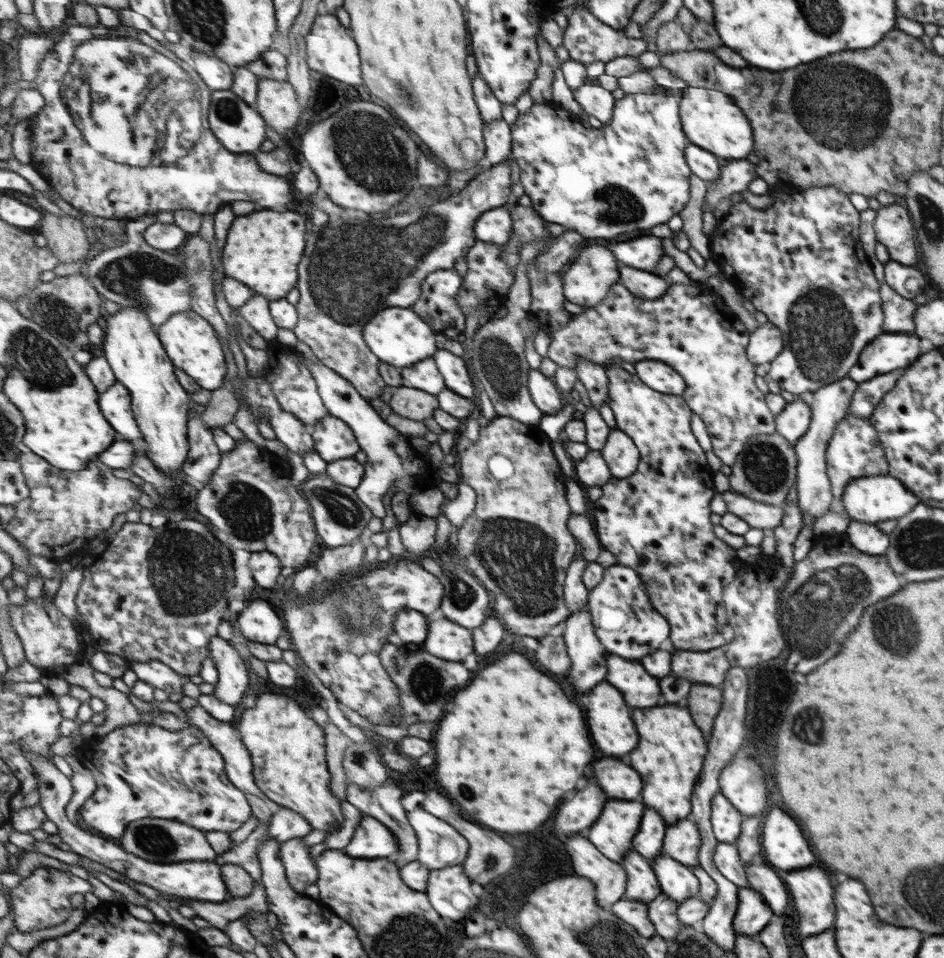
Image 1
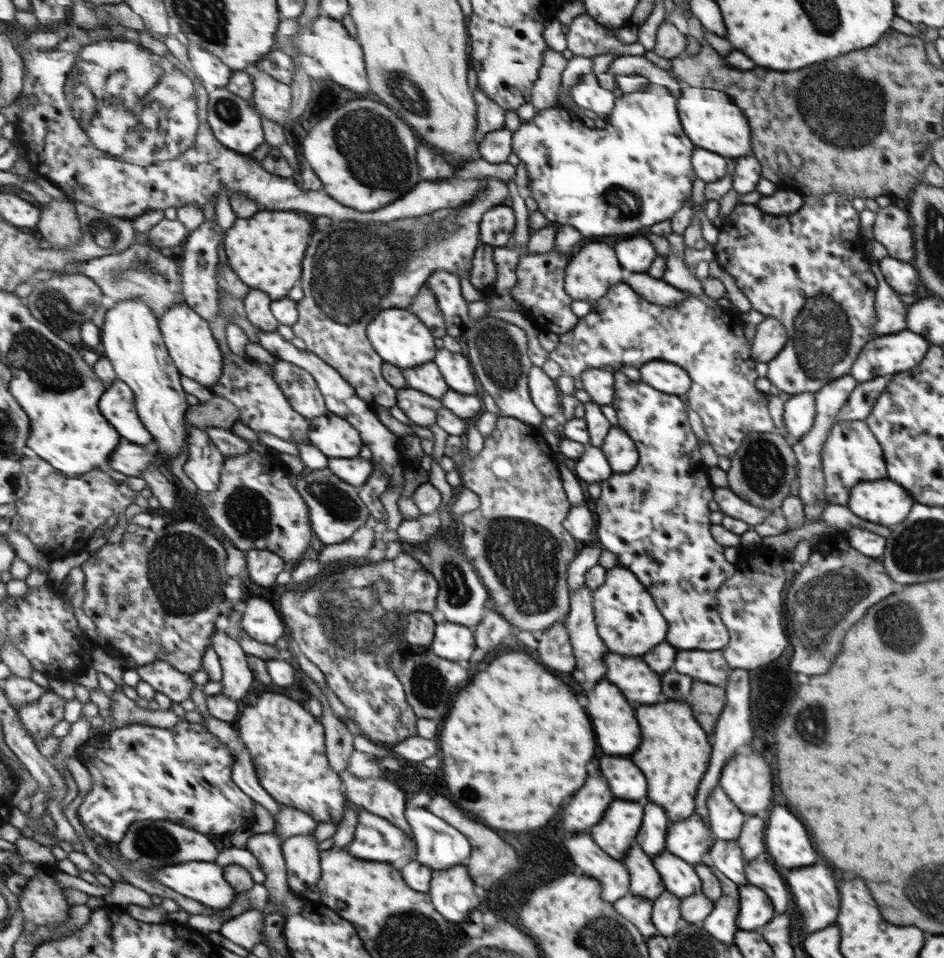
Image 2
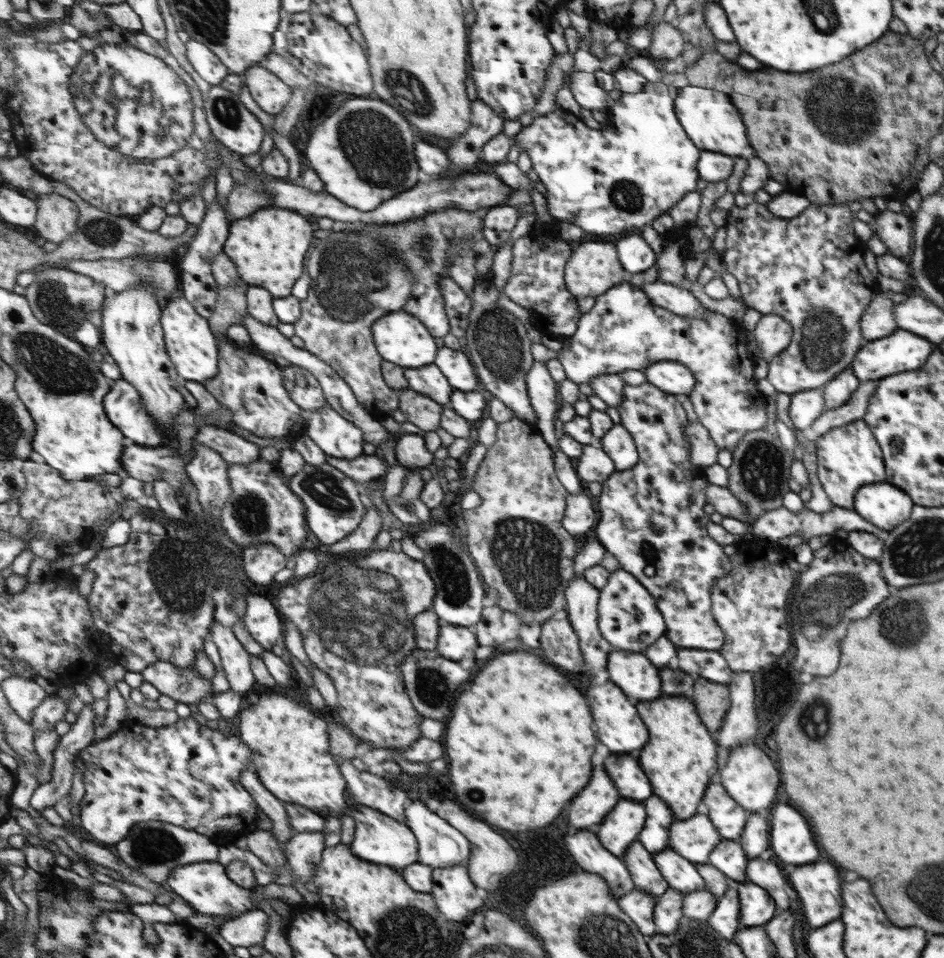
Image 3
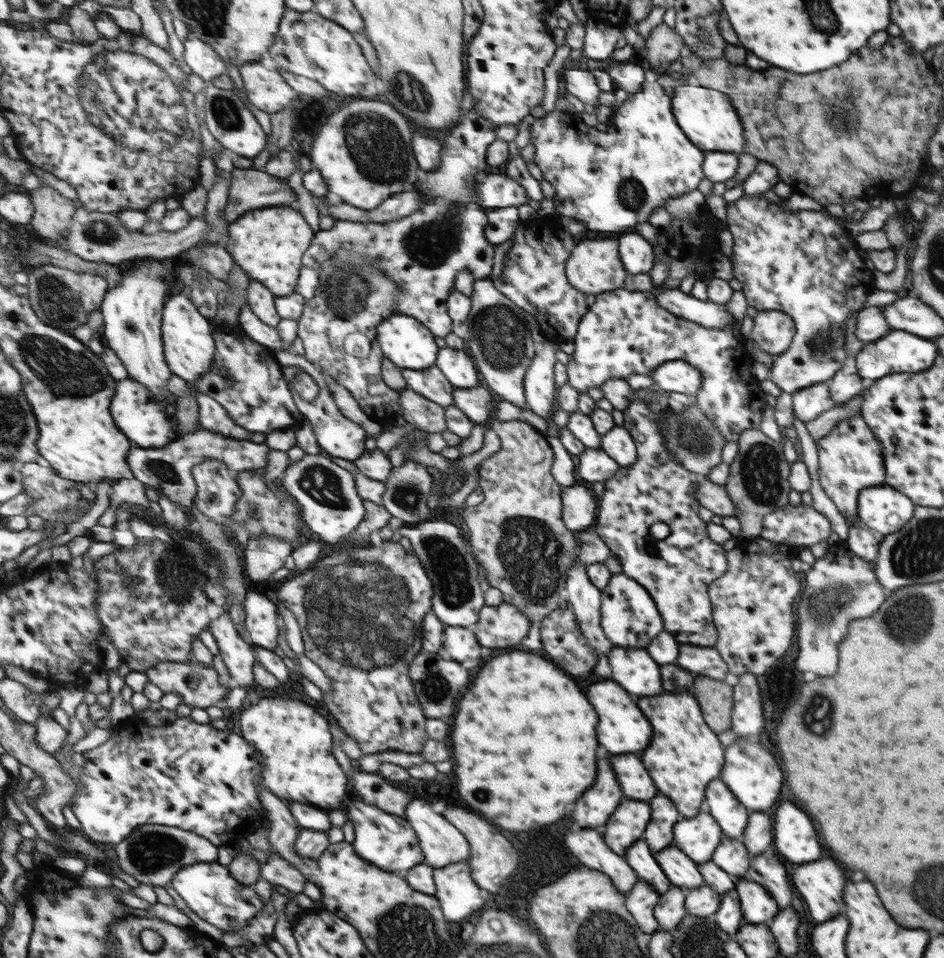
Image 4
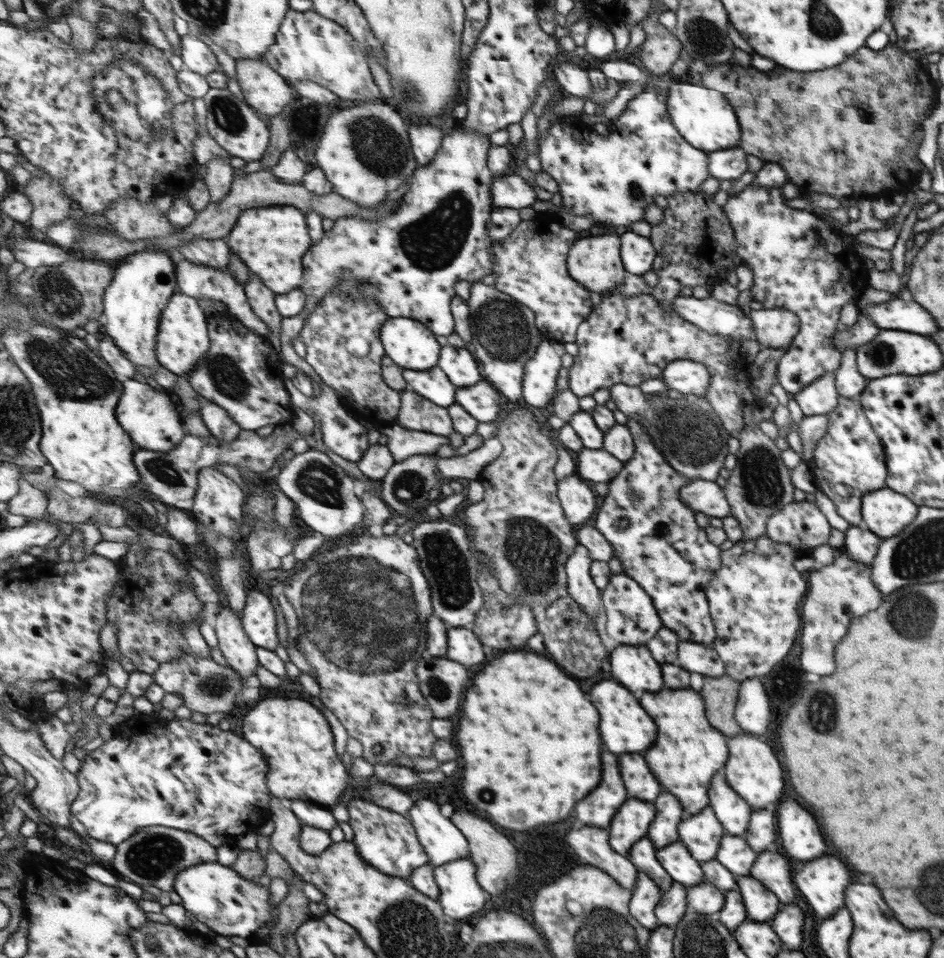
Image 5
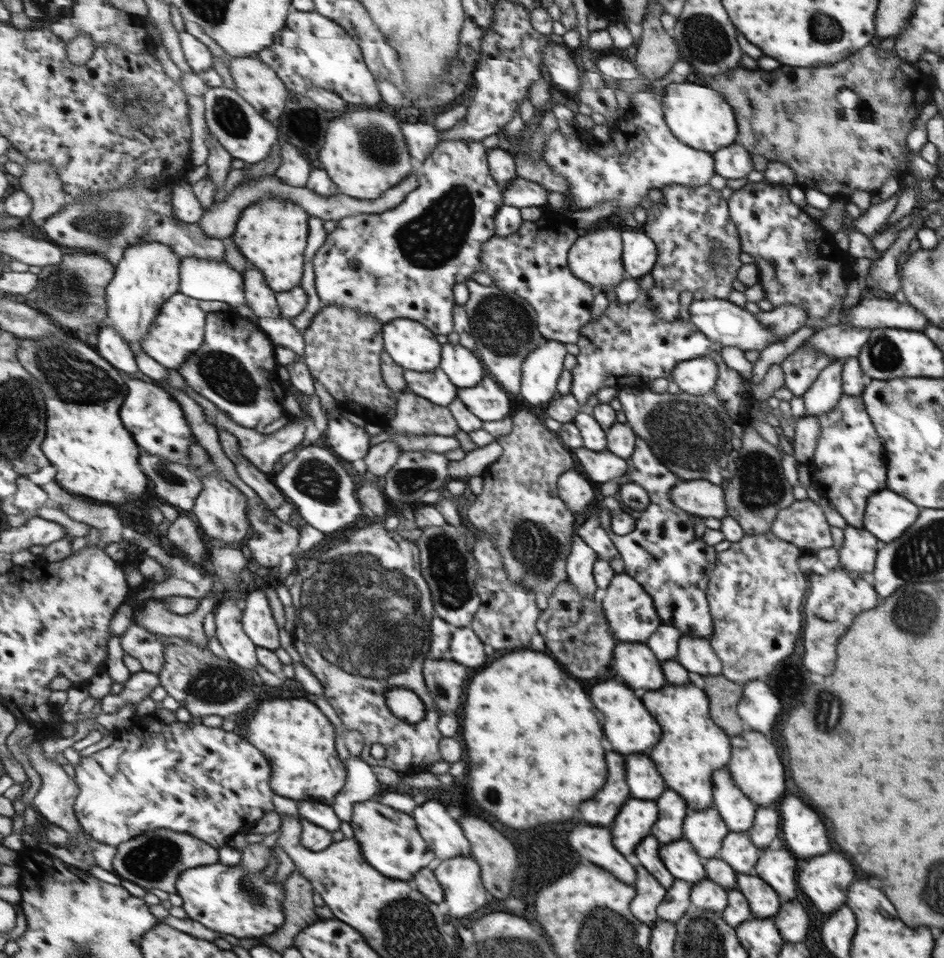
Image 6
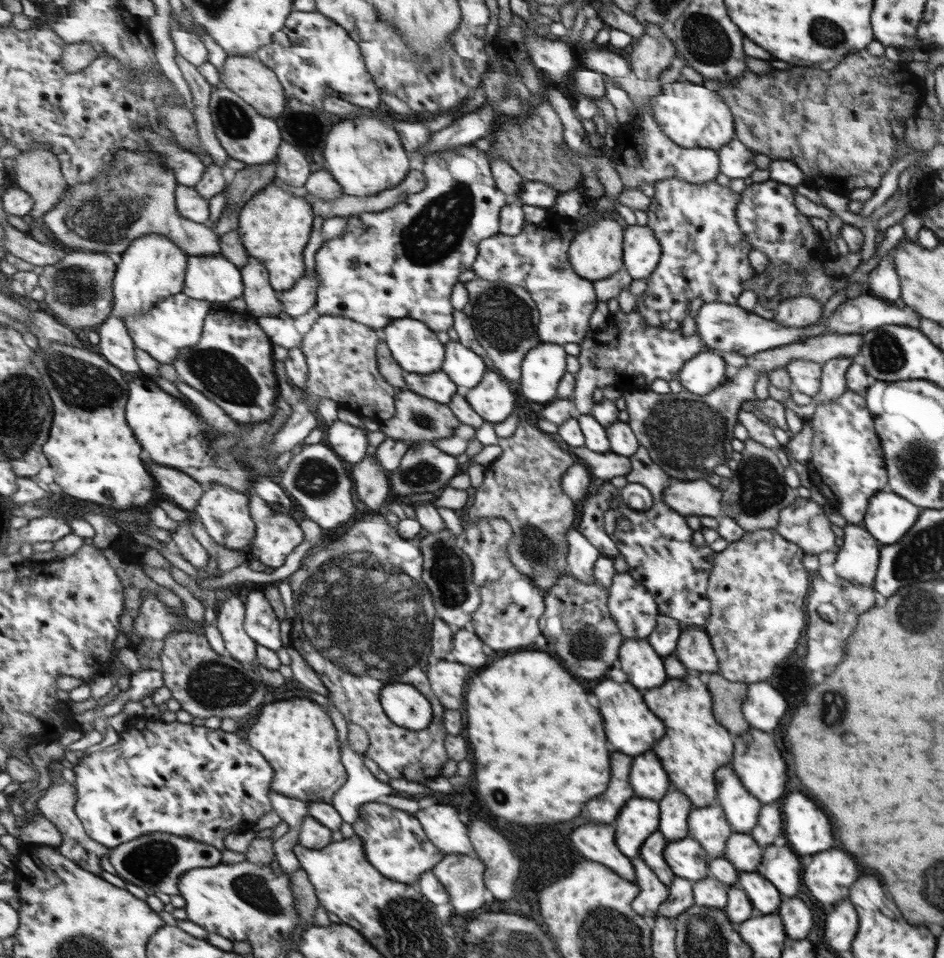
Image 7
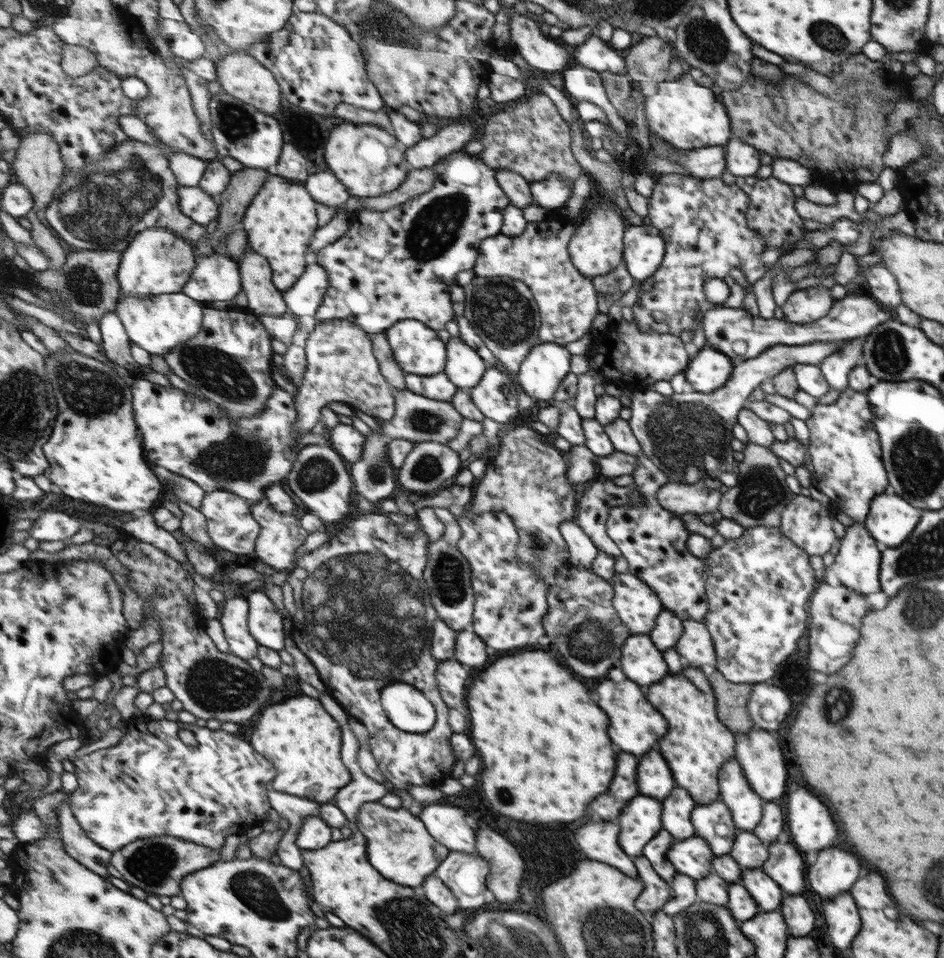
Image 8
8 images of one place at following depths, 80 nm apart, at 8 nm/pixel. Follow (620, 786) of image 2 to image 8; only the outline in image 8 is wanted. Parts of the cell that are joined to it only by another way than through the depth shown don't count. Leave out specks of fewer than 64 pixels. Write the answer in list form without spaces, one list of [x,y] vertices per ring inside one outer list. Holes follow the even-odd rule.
[[[657,750],[641,756],[641,794],[643,796],[664,800],[665,796],[673,790],[673,786],[675,782],[671,778],[671,772]]]

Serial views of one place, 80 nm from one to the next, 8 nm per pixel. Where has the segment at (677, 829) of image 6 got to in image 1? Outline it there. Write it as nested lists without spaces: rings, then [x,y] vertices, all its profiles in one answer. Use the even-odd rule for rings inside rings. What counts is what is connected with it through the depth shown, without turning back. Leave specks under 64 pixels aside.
[[[645,808],[645,820],[641,820],[639,828],[641,830],[638,830],[632,839],[631,850],[636,850],[643,858],[651,861],[663,853],[664,832],[667,826],[655,810]]]

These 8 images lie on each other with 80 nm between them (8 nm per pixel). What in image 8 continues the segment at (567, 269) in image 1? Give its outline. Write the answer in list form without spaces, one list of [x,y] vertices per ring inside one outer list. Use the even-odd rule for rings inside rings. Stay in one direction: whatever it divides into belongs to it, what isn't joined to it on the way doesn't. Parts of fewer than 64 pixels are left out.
[[[597,204],[583,221],[580,221],[572,232],[568,242],[567,253],[571,257],[572,264],[585,277],[601,276],[615,268],[621,262],[621,236],[626,230],[623,218],[617,214],[617,210],[609,204]]]

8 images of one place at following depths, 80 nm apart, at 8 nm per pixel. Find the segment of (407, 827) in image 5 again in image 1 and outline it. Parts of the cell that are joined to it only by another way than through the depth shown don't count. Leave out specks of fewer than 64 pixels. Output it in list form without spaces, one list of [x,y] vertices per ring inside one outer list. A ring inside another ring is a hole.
[[[363,813],[353,840],[343,852],[357,858],[390,859],[400,854],[400,842],[383,821]]]

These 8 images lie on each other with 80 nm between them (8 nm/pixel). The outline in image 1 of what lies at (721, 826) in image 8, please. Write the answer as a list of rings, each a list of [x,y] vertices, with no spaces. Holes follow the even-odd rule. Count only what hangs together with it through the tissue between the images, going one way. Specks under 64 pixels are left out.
[[[691,819],[677,821],[664,832],[663,854],[690,868],[698,866],[700,831]]]

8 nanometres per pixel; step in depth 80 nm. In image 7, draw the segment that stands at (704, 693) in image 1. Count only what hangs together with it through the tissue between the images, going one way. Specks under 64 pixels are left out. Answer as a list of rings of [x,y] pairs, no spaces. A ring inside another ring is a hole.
[[[718,672],[710,673],[707,678],[708,692],[713,692],[712,712],[717,712],[716,720],[721,720],[725,728],[735,735],[748,730],[748,721],[744,719],[743,704],[747,698],[745,683],[725,680]]]

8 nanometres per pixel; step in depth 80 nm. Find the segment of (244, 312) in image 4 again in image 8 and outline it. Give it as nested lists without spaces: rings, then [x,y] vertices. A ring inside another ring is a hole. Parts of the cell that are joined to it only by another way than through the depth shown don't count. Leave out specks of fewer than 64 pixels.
[[[214,253],[198,257],[196,270],[185,285],[184,293],[209,304],[219,300],[233,300],[241,290],[244,288],[239,263],[231,257]]]

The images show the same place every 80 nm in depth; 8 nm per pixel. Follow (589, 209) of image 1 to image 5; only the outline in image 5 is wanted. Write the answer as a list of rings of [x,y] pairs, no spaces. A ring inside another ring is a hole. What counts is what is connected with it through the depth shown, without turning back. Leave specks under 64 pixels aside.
[[[651,83],[643,91],[635,94],[627,101],[625,109],[612,121],[613,132],[609,134],[609,139],[603,139],[593,132],[591,127],[583,123],[576,116],[563,115],[558,122],[551,123],[547,129],[546,135],[539,139],[539,158],[541,160],[541,170],[547,171],[560,184],[561,204],[558,210],[571,211],[575,216],[580,216],[587,221],[593,222],[593,225],[601,226],[629,226],[631,222],[641,221],[643,218],[643,208],[647,204],[654,203],[653,196],[672,195],[676,192],[695,191],[701,188],[701,183],[711,174],[708,172],[708,155],[701,149],[693,148],[693,145],[676,131],[676,127],[672,124],[671,117],[668,115],[667,100],[665,93],[658,90],[654,83]]]

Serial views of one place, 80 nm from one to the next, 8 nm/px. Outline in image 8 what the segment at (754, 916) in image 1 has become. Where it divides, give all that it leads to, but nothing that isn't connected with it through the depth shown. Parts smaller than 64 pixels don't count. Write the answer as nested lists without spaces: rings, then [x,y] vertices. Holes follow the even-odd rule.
[[[760,868],[740,869],[741,885],[748,890],[761,911],[775,910],[781,904],[781,890]]]

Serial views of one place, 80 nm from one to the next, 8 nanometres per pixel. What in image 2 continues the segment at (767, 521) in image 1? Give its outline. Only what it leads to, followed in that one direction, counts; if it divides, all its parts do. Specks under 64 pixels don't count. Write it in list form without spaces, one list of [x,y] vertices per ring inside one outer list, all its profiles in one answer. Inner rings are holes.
[[[717,487],[713,491],[713,500],[724,515],[740,520],[749,526],[763,522],[763,519],[773,513],[771,510],[763,510],[762,508],[751,506],[748,502],[735,496],[728,488]]]

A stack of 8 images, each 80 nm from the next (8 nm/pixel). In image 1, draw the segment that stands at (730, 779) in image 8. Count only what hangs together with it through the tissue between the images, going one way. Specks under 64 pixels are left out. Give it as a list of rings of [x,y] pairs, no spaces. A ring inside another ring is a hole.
[[[717,791],[711,800],[711,825],[712,832],[721,843],[733,843],[733,840],[740,836],[739,824],[741,815],[733,808],[732,803]]]

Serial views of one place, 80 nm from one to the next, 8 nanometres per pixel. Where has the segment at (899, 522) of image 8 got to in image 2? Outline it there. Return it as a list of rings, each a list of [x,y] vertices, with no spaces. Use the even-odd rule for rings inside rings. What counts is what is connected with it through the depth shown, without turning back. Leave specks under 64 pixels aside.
[[[885,478],[857,483],[846,507],[867,522],[892,527],[907,518],[914,503],[907,489]]]

